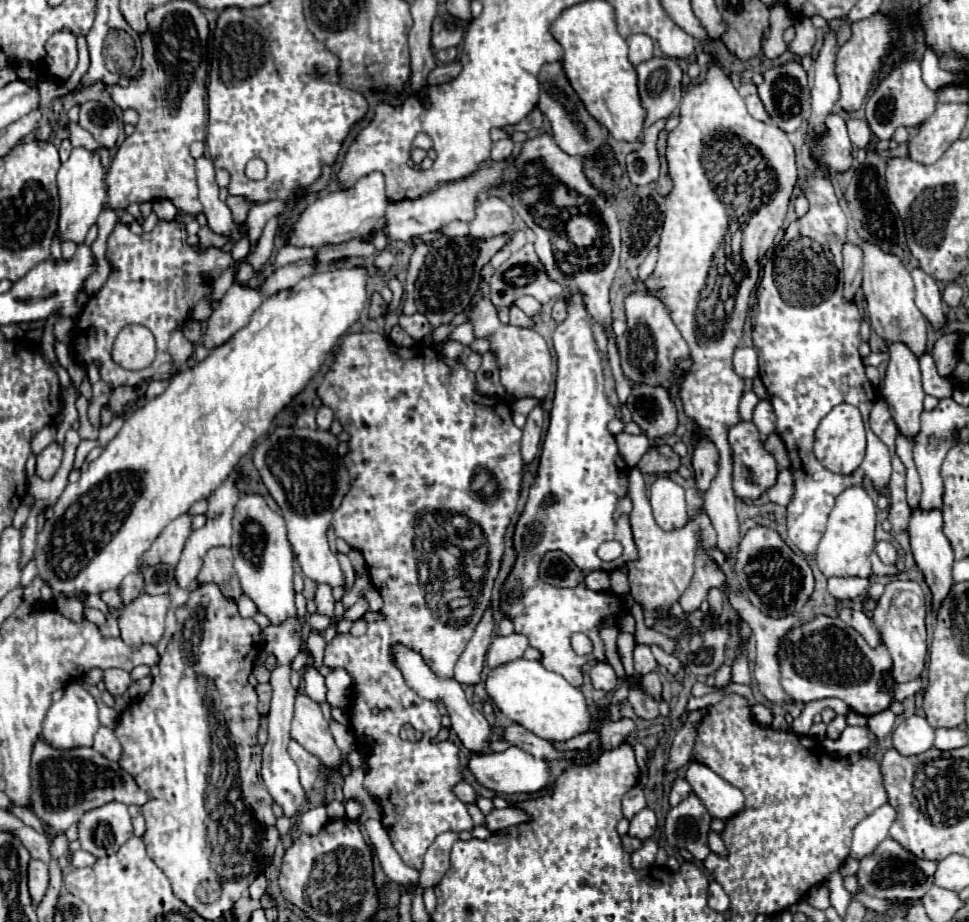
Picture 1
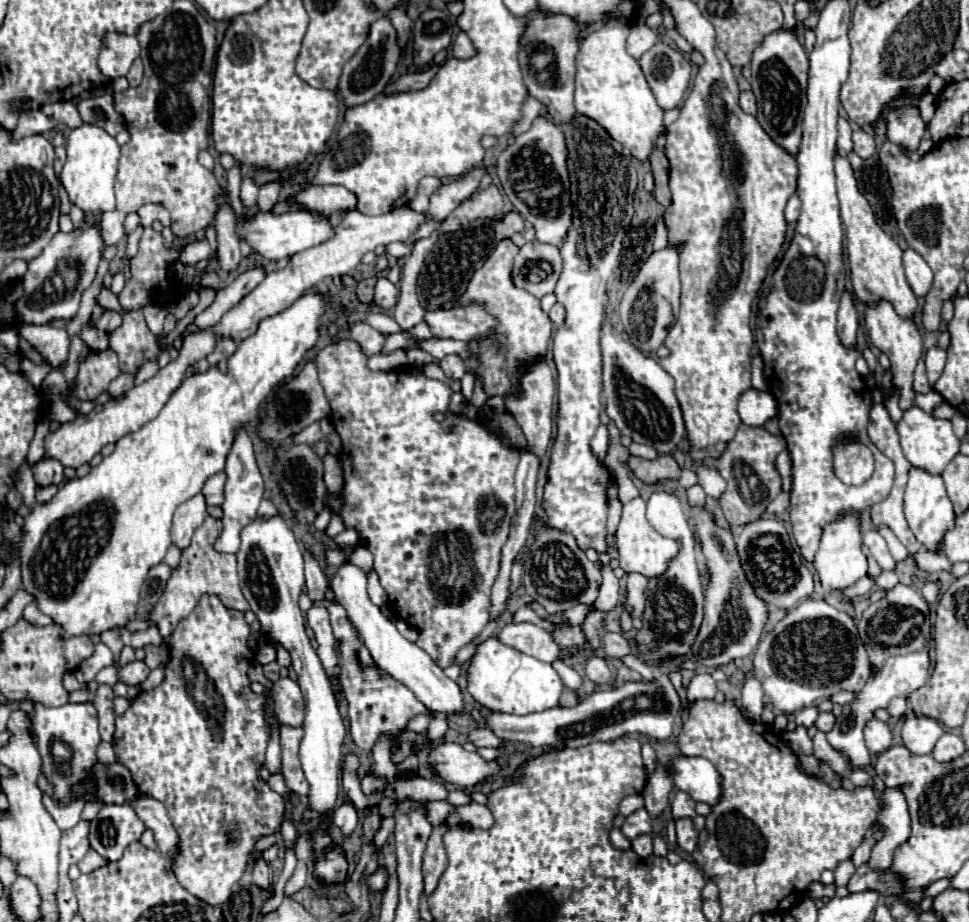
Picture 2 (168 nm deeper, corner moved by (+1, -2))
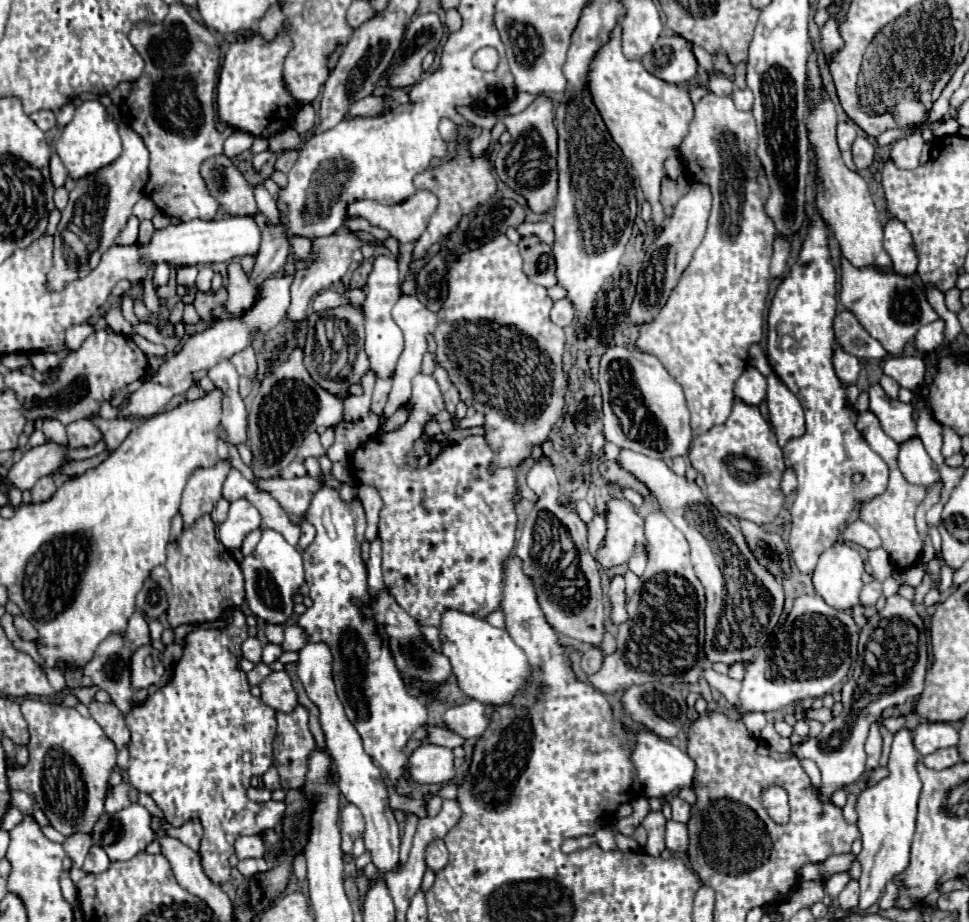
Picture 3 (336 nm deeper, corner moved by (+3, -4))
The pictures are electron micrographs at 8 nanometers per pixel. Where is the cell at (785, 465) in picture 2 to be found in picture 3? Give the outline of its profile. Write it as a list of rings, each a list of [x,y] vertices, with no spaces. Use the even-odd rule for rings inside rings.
[[[776,374],[768,376],[768,410],[778,444],[782,448],[790,438],[804,434],[804,410],[798,398],[780,382]]]

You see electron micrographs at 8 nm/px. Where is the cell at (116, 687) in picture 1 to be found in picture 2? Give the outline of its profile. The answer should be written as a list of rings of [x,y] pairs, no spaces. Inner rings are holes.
[[[134,660],[120,670],[120,680],[128,686],[136,686],[136,684],[144,682],[148,678],[148,674],[150,674],[150,670],[144,664],[144,660]]]

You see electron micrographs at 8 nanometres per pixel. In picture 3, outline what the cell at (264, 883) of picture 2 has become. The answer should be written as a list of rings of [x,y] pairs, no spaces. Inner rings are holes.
[[[240,836],[236,840],[236,856],[240,860],[244,858],[262,858],[266,852],[266,846],[260,836]]]

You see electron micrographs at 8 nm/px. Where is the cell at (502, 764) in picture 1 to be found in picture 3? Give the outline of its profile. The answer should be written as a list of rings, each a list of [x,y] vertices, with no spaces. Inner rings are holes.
[[[426,744],[412,752],[408,758],[408,774],[420,784],[444,784],[454,780],[456,766],[450,748]]]

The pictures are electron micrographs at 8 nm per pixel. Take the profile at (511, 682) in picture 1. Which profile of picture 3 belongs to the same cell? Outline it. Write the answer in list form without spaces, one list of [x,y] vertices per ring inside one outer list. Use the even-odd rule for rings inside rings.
[[[446,610],[442,616],[440,640],[442,652],[452,662],[452,670],[458,678],[460,690],[468,698],[474,698],[486,706],[496,708],[512,704],[512,698],[516,698],[516,694],[524,690],[532,680],[532,668],[526,660],[524,650],[514,644],[506,630],[494,628],[482,618]]]

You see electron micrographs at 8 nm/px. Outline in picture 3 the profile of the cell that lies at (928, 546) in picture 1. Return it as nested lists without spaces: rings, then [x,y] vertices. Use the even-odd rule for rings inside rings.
[[[912,438],[904,444],[900,444],[900,454],[898,454],[898,468],[904,474],[904,478],[912,484],[930,488],[940,480],[940,474],[926,454],[920,438]]]

